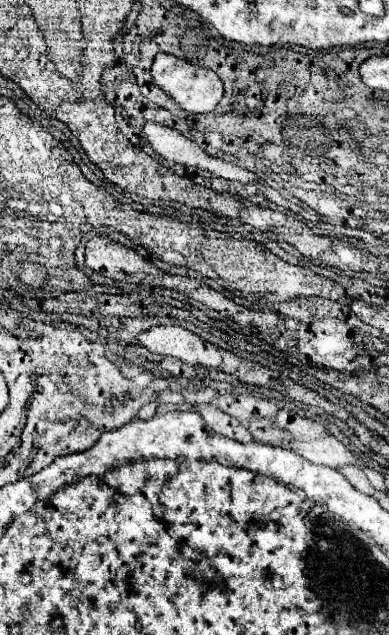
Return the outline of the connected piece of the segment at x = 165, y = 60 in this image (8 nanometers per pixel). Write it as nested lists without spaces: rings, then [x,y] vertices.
[[[156,54],[154,64],[152,64],[152,78],[158,88],[162,88],[184,112],[188,114],[202,114],[202,112],[212,112],[216,104],[220,102],[224,88],[216,72],[188,64],[172,54]]]

